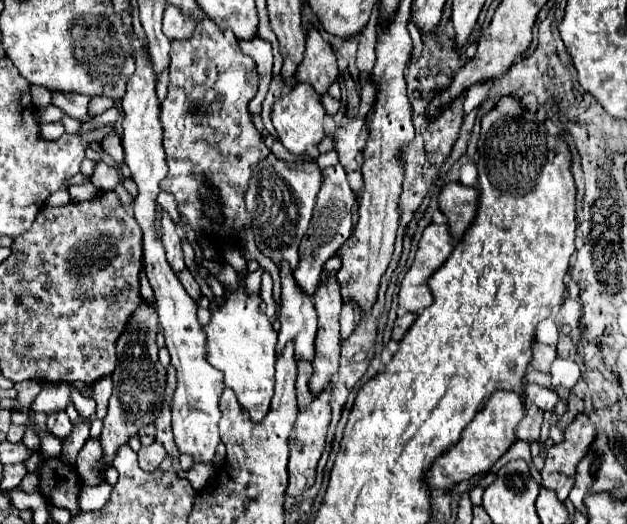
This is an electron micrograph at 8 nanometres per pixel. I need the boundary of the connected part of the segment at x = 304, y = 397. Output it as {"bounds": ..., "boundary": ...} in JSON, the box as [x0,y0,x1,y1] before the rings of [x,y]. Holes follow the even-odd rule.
{"bounds":[288,361,332,489],"boundary":[[[298,361],[298,381],[296,381],[296,395],[298,395],[298,417],[294,423],[294,431],[290,435],[288,445],[292,447],[292,465],[290,465],[290,483],[302,483],[302,489],[306,483],[314,483],[316,475],[316,465],[308,463],[308,457],[320,457],[324,451],[324,439],[326,431],[332,419],[332,409],[330,409],[330,389],[324,389],[322,393],[314,395],[308,387],[312,375],[312,365],[308,361]],[[316,445],[316,447],[314,447]]]}

